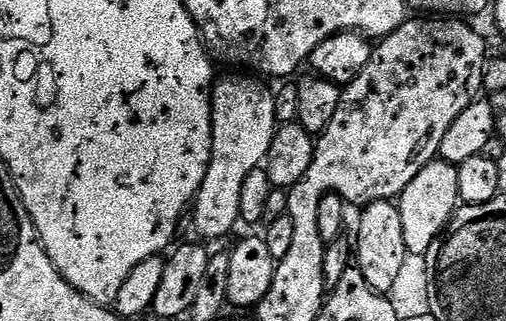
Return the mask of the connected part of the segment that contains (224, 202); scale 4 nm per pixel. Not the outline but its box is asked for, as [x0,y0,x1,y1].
[193,77,278,240]

